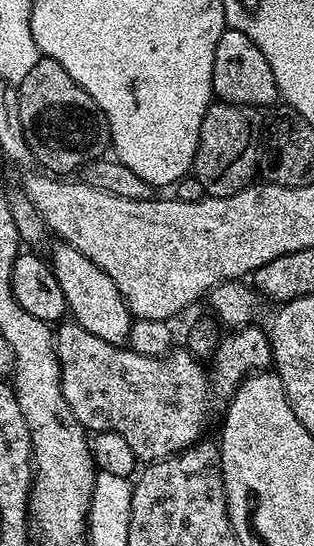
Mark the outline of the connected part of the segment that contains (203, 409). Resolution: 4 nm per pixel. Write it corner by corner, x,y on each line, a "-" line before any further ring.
61,324
61,329
57,328
54,333
60,360
60,386
70,411
74,411
74,419
78,419
85,430
93,434
114,431
122,435
140,463
166,461
205,436
204,424
212,413
212,385
208,382
207,371
200,366
203,364
191,353
172,351
162,357
142,355
130,347
98,339
80,325
67,324

